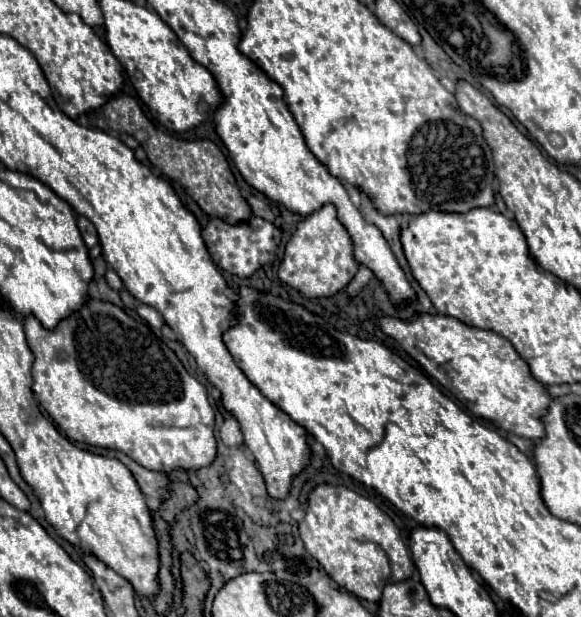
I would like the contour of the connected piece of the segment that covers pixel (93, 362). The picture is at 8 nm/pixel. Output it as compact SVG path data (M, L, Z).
M91 299L83 309L75 311L71 315L71 319L63 319L57 329L53 331L47 331L41 327L41 323L35 319L35 317L27 317L23 321L25 325L25 335L27 335L27 343L29 343L29 349L33 351L33 367L31 367L31 375L33 375L33 393L37 395L39 403L43 405L43 409L51 415L51 419L65 431L65 435L73 441L79 441L79 443L87 443L87 445L93 445L93 447L103 447L103 449L115 449L115 451L123 451L125 455L129 455L135 463L143 465L145 469L151 469L151 471L159 471L159 473L171 473L171 471L177 471L177 469L183 469L183 471L197 471L201 467L207 467L213 463L215 455L217 455L217 441L215 441L215 435L213 435L213 429L215 429L215 411L213 407L209 405L207 401L207 389L187 373L187 369L181 365L181 361L177 359L177 355L159 339L153 335L153 331L145 325L145 323L139 323L135 321L133 317L129 317L123 309L115 307L113 303L105 303L105 301L95 301Z

